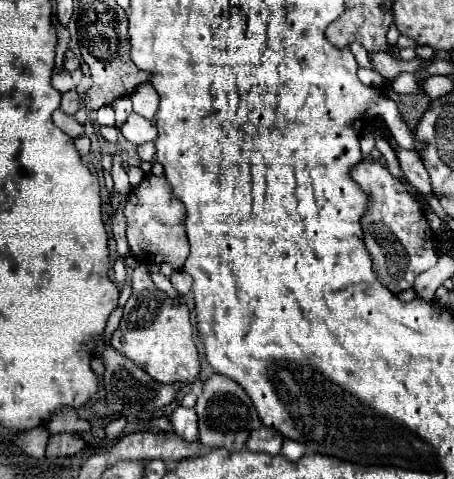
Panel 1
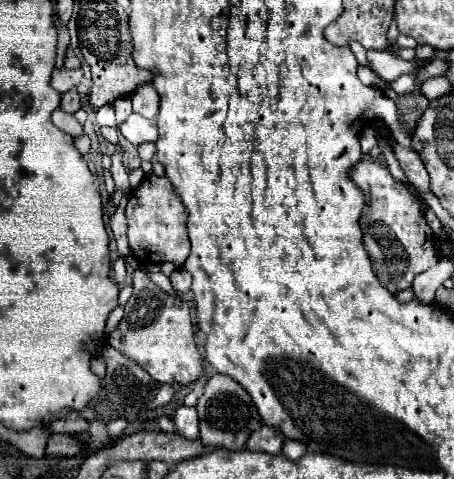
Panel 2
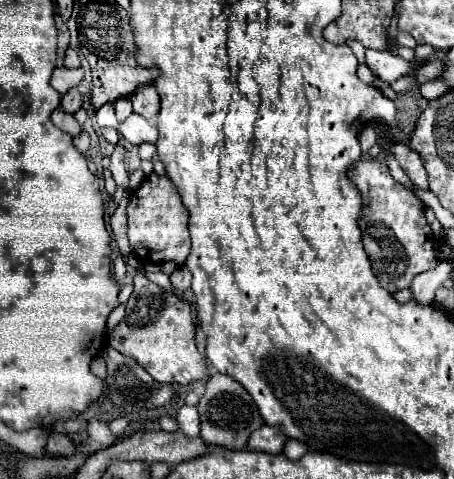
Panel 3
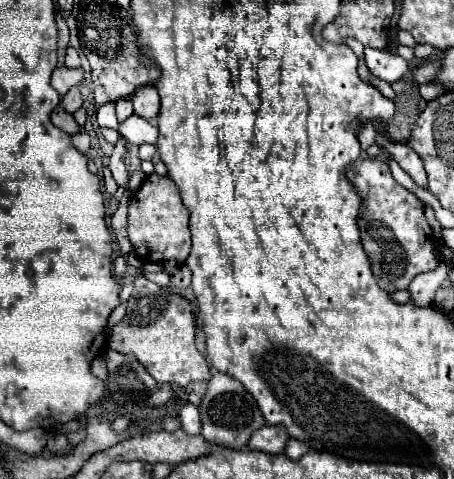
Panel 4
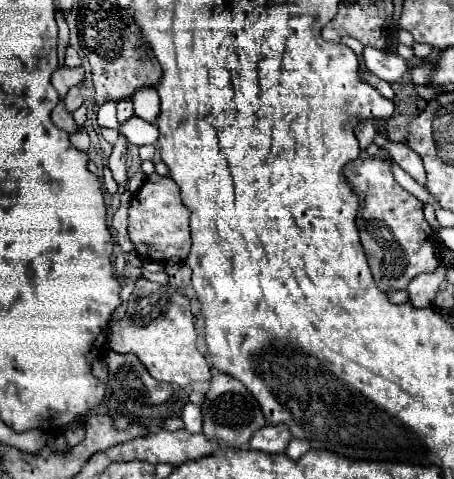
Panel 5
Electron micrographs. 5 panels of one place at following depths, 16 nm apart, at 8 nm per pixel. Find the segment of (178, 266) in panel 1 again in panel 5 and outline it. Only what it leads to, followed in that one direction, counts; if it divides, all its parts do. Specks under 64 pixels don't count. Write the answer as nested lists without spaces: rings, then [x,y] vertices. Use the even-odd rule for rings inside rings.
[[[156,172],[144,180],[144,186],[132,196],[128,234],[134,242],[138,256],[144,262],[166,262],[186,260],[190,252],[190,230],[188,230],[188,208],[180,200],[180,190],[172,178],[158,176]]]

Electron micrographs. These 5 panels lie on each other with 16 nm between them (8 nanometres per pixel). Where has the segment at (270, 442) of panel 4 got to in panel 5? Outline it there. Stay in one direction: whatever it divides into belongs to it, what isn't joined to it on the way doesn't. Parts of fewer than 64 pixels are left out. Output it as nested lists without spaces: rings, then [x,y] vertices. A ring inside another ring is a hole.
[[[268,424],[252,436],[250,448],[276,454],[276,452],[284,452],[290,440],[292,440],[292,434],[288,432],[288,428],[284,428],[284,424]]]

